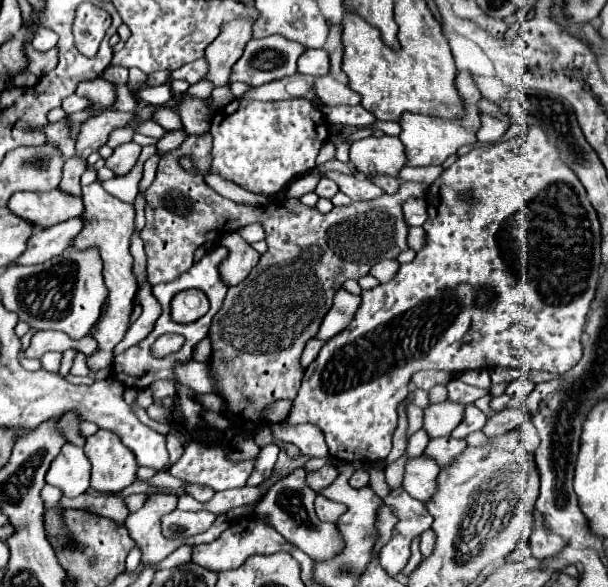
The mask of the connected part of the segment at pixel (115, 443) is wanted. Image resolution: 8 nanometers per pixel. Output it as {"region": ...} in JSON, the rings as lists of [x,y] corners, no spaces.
{"region":[[[98,429],[96,435],[86,439],[84,453],[92,465],[90,487],[96,491],[120,491],[134,483],[138,463],[118,435]]]}

